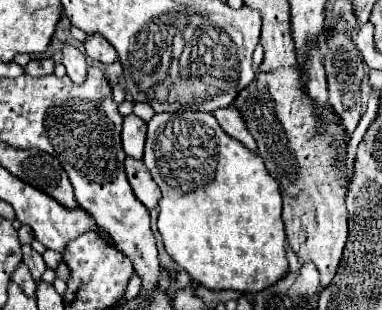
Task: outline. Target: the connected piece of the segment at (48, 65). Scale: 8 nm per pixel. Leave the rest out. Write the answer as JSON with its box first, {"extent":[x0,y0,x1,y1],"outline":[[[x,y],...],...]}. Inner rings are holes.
{"extent":[24,58,54,76],"outline":[[[44,58],[44,60],[32,60],[26,68],[24,68],[26,74],[32,74],[32,76],[46,76],[46,74],[52,74],[54,72],[54,62],[52,58]],[[32,66],[36,66],[36,70],[32,70]]]}

